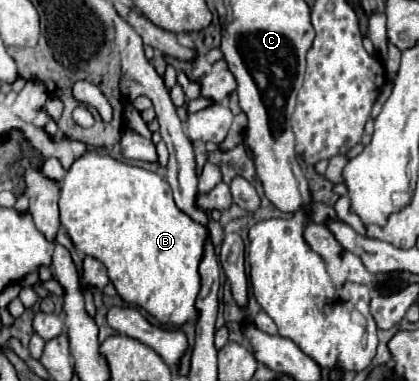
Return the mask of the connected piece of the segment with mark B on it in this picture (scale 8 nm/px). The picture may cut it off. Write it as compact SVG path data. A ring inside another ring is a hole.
M84 153L62 181L60 221L80 253L104 263L126 303L146 309L162 325L196 321L198 267L210 231L176 207L166 179L112 157Z

